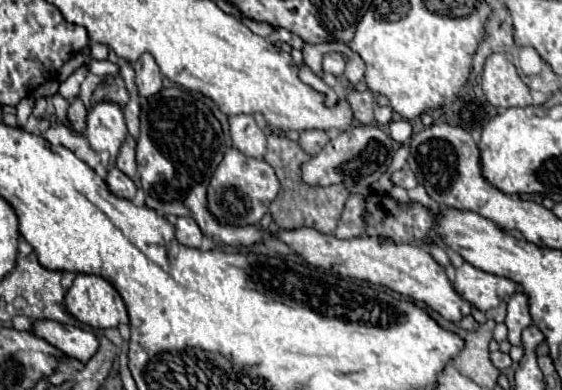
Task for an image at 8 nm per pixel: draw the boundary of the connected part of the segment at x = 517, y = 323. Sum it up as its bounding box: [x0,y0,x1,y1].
[505,291,533,345]

